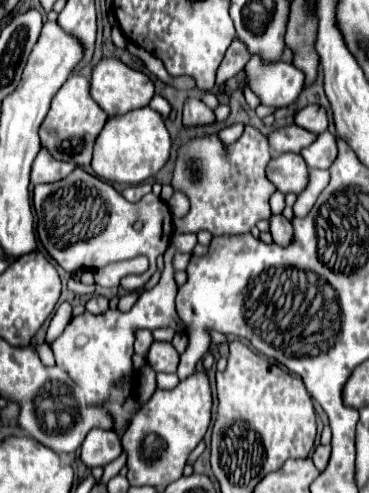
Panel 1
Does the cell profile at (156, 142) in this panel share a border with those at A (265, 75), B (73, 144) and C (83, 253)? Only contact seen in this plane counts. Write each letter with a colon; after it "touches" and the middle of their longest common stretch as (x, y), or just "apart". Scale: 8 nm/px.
A: apart
B: touches (95, 142)
C: touches (98, 177)

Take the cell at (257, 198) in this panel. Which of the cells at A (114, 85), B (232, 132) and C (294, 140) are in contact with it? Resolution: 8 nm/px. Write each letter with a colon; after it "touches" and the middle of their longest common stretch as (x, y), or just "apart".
A: apart
B: touches (232, 143)
C: touches (269, 146)

